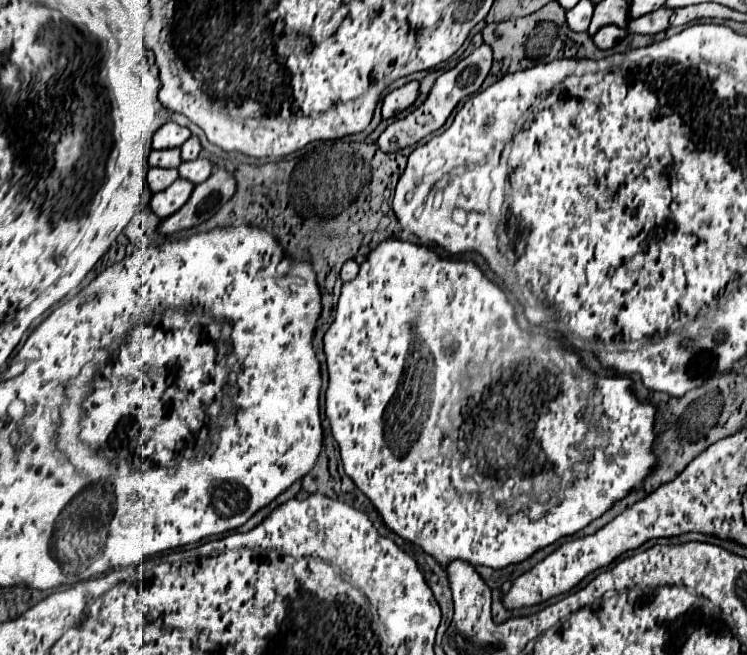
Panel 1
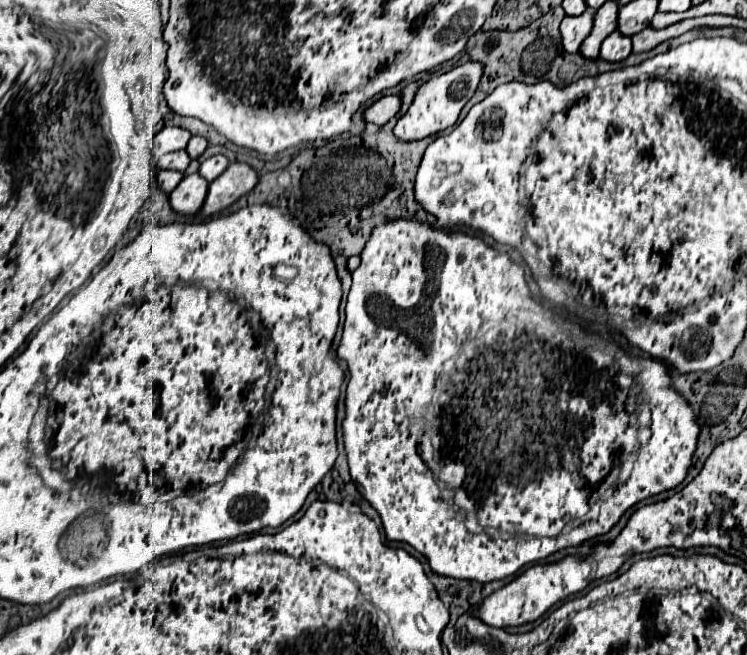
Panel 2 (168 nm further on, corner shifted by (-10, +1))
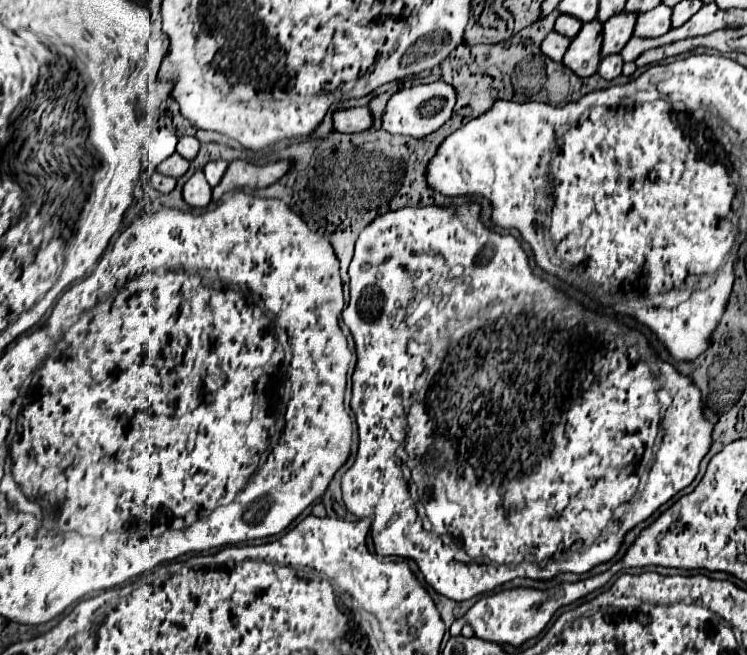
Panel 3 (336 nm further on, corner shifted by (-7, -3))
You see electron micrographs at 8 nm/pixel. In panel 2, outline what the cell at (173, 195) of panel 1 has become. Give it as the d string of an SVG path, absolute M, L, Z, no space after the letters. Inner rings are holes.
M188 174L170 192L170 206L178 214L192 216L202 208L206 192L208 192L208 182L200 174Z

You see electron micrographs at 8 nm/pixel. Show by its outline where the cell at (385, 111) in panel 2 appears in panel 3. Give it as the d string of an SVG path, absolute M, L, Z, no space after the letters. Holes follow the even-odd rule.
M345 108L333 112L333 130L335 132L363 132L371 126L371 114L369 108Z

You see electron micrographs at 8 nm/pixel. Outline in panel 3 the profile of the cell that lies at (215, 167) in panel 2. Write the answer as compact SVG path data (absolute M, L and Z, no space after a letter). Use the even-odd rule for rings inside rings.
M215 160L215 162L209 162L209 164L203 168L203 172L205 172L205 176L207 176L207 182L209 182L211 188L215 188L215 186L221 182L227 166L229 166L229 162L225 162L225 160Z

